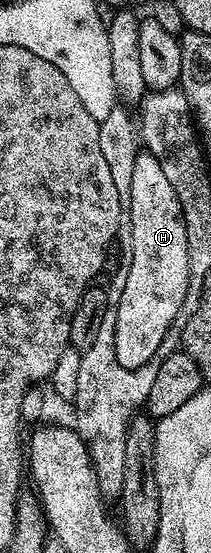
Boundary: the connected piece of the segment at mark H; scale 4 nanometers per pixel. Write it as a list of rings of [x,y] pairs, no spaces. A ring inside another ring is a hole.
[[[158,165],[158,178],[154,184],[144,186],[138,180],[148,178],[133,178],[128,182],[128,196],[132,200],[132,209],[126,212],[126,232],[128,228],[128,248],[132,251],[132,261],[128,268],[123,269],[125,288],[117,306],[117,322],[114,327],[114,351],[118,365],[128,371],[144,367],[154,358],[154,350],[166,338],[166,330],[170,330],[170,322],[174,322],[178,310],[182,310],[182,302],[188,293],[190,278],[190,262],[188,261],[188,243],[186,242],[186,222],[180,214],[178,194],[174,194],[174,186],[162,174],[162,166]]]

